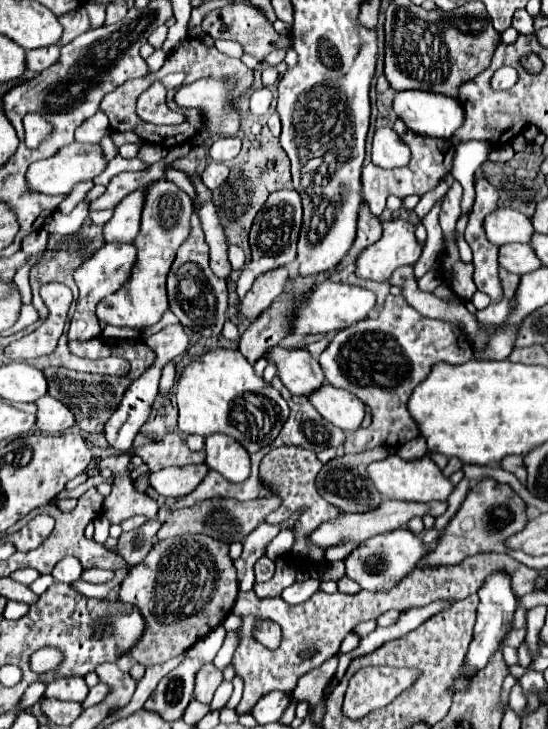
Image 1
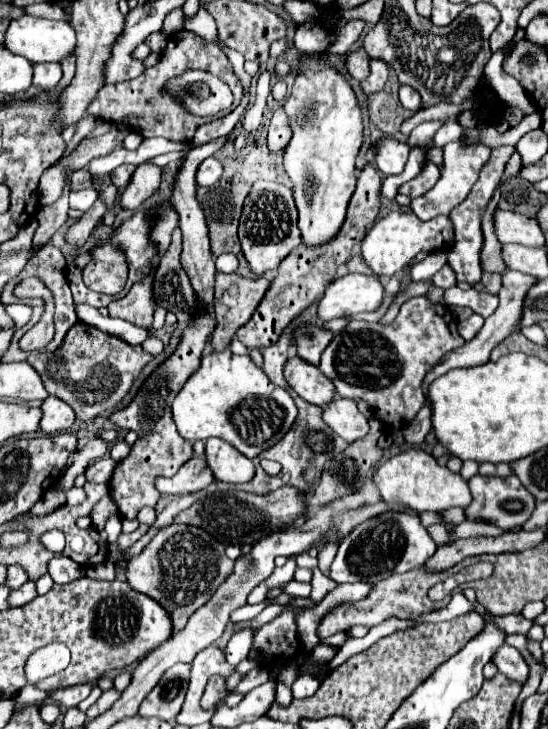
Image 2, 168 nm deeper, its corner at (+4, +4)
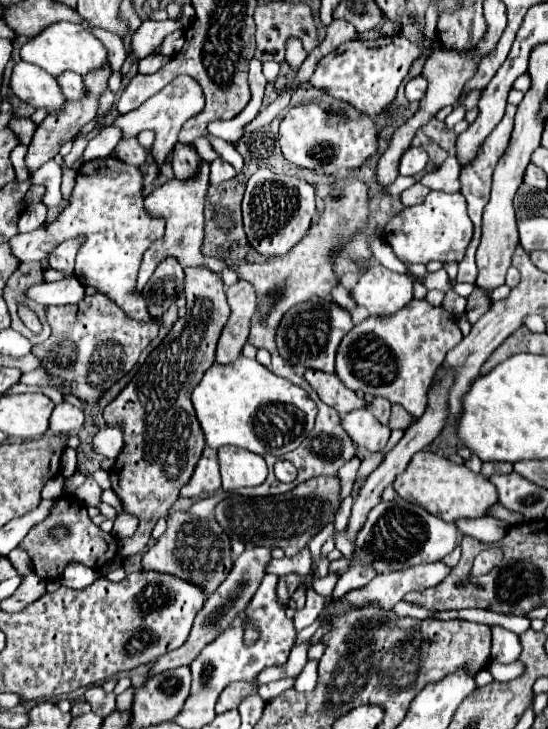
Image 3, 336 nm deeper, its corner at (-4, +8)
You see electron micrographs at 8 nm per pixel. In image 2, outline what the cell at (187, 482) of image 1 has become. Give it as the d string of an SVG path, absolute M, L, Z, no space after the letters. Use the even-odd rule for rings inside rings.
M192 458L178 470L176 476L158 478L156 488L162 494L182 496L182 494L192 494L192 492L204 490L212 482L214 482L214 474L210 472L210 466L206 464L206 460L204 458Z

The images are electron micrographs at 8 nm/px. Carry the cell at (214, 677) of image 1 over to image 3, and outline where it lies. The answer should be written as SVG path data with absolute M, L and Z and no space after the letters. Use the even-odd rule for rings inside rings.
M234 682L230 684L226 690L222 690L222 694L218 696L218 704L216 704L216 712L226 712L226 710L232 710L232 708L238 708L238 704L242 702L242 698L246 694L250 694L254 690L252 684L246 684L246 682Z

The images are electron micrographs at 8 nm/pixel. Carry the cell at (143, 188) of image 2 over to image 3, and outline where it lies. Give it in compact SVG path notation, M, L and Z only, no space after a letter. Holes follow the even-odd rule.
M178 76L174 82L170 82L164 90L160 90L156 96L148 98L142 106L138 106L136 110L122 114L114 120L114 126L121 128L123 137L134 137L142 130L152 130L156 134L156 140L152 144L150 154L155 160L158 168L164 164L168 154L172 152L174 144L178 142L178 132L182 128L182 124L192 118L194 114L198 114L204 108L204 94L202 88L198 86L196 80L192 80L190 76Z

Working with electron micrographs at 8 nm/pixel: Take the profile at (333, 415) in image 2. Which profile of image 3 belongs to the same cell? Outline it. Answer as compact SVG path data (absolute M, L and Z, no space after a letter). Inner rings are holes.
M368 408L348 412L342 418L342 428L358 446L366 448L368 452L382 450L390 438L390 428L380 424Z

